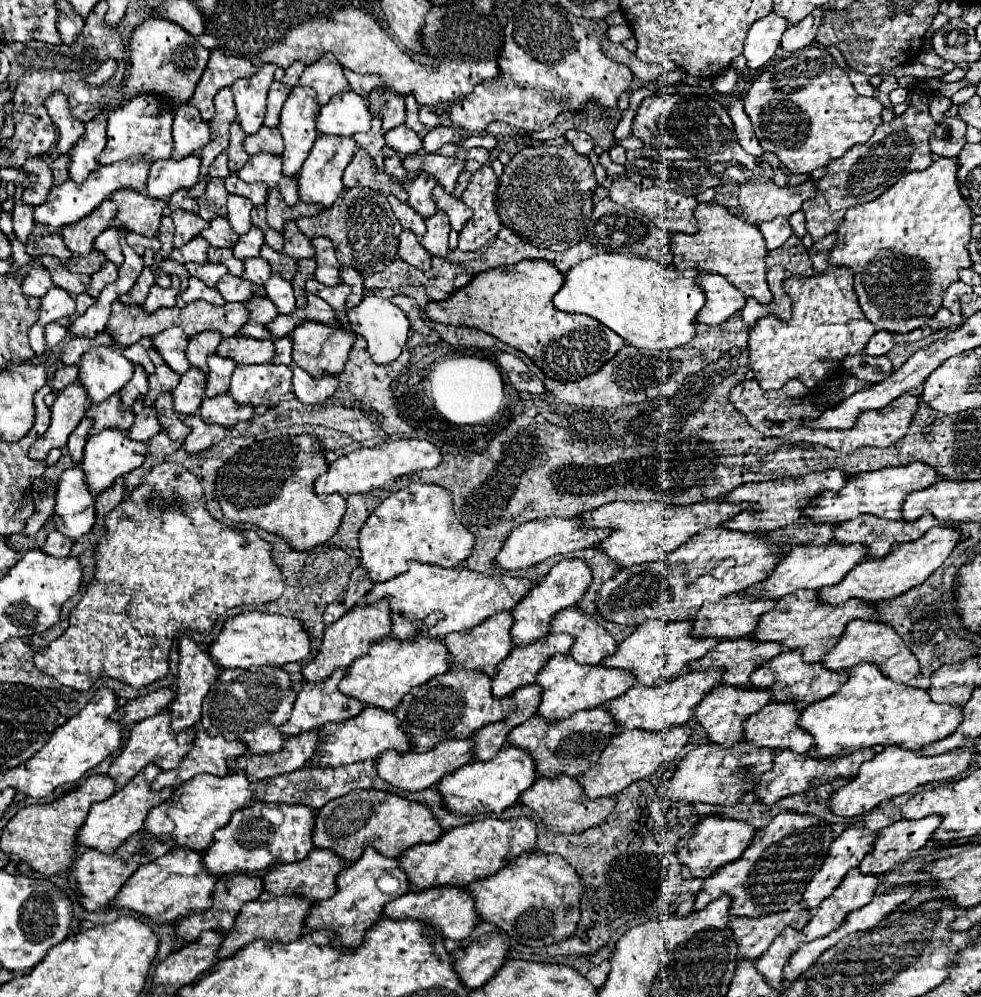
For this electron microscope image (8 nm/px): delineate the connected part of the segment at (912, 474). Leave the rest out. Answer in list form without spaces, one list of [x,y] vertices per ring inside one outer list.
[[[908,464],[902,468],[886,468],[876,472],[860,472],[856,476],[850,476],[838,492],[820,492],[802,512],[810,522],[814,524],[840,524],[846,520],[852,520],[860,514],[874,514],[888,520],[900,520],[902,514],[902,500],[914,492],[928,488],[938,480],[938,472],[932,468],[926,468],[926,464]]]

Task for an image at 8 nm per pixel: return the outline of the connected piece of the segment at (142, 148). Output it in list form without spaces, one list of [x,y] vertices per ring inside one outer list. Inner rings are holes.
[[[136,96],[124,106],[114,108],[108,114],[108,130],[106,130],[108,144],[98,154],[98,164],[114,164],[114,162],[134,162],[138,156],[152,156],[144,158],[150,162],[170,158],[172,152],[172,112],[168,110],[166,102],[156,96]]]

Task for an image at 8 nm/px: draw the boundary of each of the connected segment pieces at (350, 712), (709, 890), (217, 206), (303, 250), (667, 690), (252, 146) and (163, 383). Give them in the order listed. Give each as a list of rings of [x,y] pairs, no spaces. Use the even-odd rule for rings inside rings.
[[[334,670],[334,674],[330,678],[326,678],[324,682],[320,684],[310,684],[310,682],[300,682],[300,688],[298,688],[298,694],[296,694],[296,702],[294,702],[294,710],[292,710],[292,716],[286,724],[282,724],[280,734],[282,736],[296,736],[296,734],[302,734],[302,732],[308,732],[312,728],[320,728],[324,726],[326,722],[344,722],[352,716],[358,716],[362,710],[364,710],[364,704],[358,704],[358,700],[350,698],[350,696],[344,696],[340,690],[338,690],[338,682],[344,678],[344,670]]]
[[[782,812],[766,828],[756,832],[750,848],[738,860],[718,868],[714,876],[704,880],[696,894],[694,910],[702,910],[710,900],[724,894],[732,898],[730,916],[762,918],[784,910],[800,910],[806,884],[812,880],[814,872],[822,868],[830,844],[832,828],[822,820],[796,812]]]
[[[212,180],[204,192],[204,196],[198,198],[200,212],[198,216],[204,220],[214,220],[216,216],[226,216],[226,198],[228,192],[224,188],[222,180]]]
[[[292,220],[284,228],[284,248],[282,248],[282,252],[292,256],[294,260],[302,260],[302,258],[312,258],[314,256],[314,248],[312,248],[310,240],[302,238],[302,234],[298,232],[296,222],[292,222]]]
[[[706,670],[706,672],[688,672],[664,686],[632,686],[626,694],[620,698],[608,700],[604,706],[614,718],[614,722],[622,724],[622,728],[638,728],[638,730],[650,730],[650,732],[666,732],[672,726],[686,724],[694,716],[694,706],[704,698],[712,686],[720,684],[718,670]]]
[[[262,126],[254,136],[246,136],[244,148],[250,156],[260,154],[260,152],[282,156],[282,136],[280,136],[278,128]]]
[[[150,350],[150,360],[152,360],[156,370],[154,370],[154,374],[148,376],[150,390],[144,396],[144,406],[152,406],[160,394],[172,392],[178,386],[178,382],[180,382],[180,376],[176,372],[170,372],[170,368],[166,368],[166,364],[162,364],[158,352]]]

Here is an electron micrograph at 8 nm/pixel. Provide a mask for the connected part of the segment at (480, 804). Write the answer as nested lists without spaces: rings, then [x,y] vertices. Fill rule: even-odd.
[[[506,746],[492,760],[470,762],[458,768],[458,772],[444,776],[434,788],[438,790],[438,794],[442,794],[446,808],[458,818],[462,818],[462,816],[476,816],[488,812],[504,812],[518,800],[520,792],[524,792],[534,784],[534,780],[536,780],[536,772],[534,772],[534,764],[530,764],[530,756],[526,756],[526,752],[522,750],[514,750]]]

